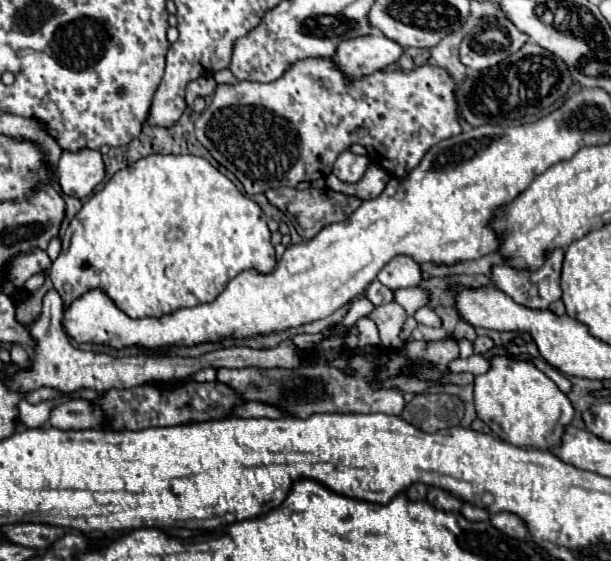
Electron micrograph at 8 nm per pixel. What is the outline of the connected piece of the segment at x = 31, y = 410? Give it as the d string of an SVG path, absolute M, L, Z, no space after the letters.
M26 399L20 401L18 409L20 409L20 421L24 423L26 429L36 429L36 427L42 427L46 421L48 421L48 415L50 415L50 409L62 401L68 401L68 399L52 399L52 401L42 401L38 405L32 405L28 403Z

